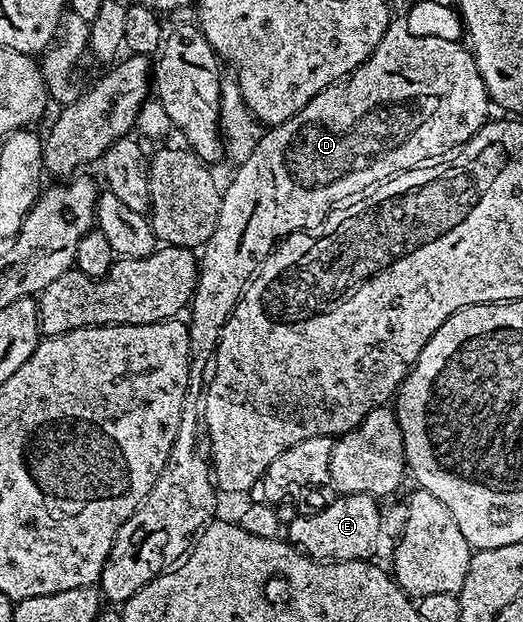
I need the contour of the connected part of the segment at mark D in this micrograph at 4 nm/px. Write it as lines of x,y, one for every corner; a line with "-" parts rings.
394,16
380,44
364,66
359,66
349,78
324,88
312,100
308,100
308,104
304,104
296,116
284,124
267,129
259,137
256,148
235,169
238,171
234,179
227,186
225,183
216,228
200,250
198,282
188,307
191,375
182,405
180,428
176,432
172,452
168,452
164,472
160,472
156,484
152,484
152,492
148,492
136,512
132,512
132,516
122,525
108,552
108,560
97,580
100,593
107,603
124,604
132,595
140,592
146,582
163,573
168,564
187,557
200,531
215,517
216,483
212,477
212,463
204,449
204,423
200,405
204,394
204,378
198,374
205,375
213,363
224,324
230,319
251,278
257,274
258,267
281,239
300,230
313,230
329,216
331,210
341,207
347,200
367,193
395,174
445,159
451,152
465,146
466,141
481,126
486,125
491,117
490,110
490,96
476,68
474,55
463,43
461,46
453,42
450,36
412,36
406,27
405,17

